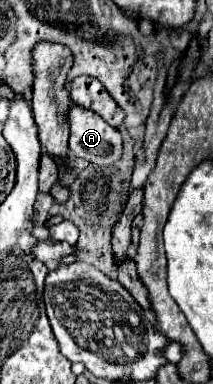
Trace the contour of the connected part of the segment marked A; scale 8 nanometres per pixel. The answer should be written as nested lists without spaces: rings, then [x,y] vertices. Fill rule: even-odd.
[[[70,105],[70,155],[94,165],[114,165],[122,157],[122,135],[90,109]]]

